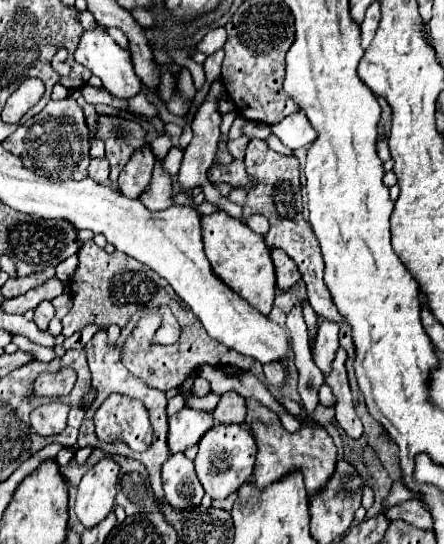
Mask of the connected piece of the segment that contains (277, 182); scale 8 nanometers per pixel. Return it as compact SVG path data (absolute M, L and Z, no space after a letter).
M250 139L248 149L246 149L246 171L248 175L256 177L258 187L254 191L248 193L246 205L244 205L244 219L260 213L270 221L270 231L264 235L264 243L274 249L284 249L294 263L298 265L306 287L308 287L308 299L310 305L314 307L318 319L322 321L332 321L332 323L344 323L344 317L338 313L338 309L334 307L332 301L332 293L328 291L326 283L324 283L324 261L320 257L320 247L310 231L310 227L306 225L304 217L302 217L302 197L300 197L300 181L298 181L298 159L294 155L282 155L272 151L266 141L262 139Z

